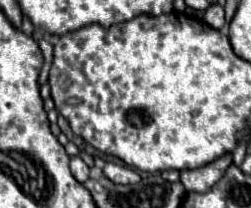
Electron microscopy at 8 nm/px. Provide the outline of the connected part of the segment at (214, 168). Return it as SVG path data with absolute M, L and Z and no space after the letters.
M224 154L202 168L180 172L180 182L186 188L186 192L208 192L224 176L230 164L232 164L232 156Z

